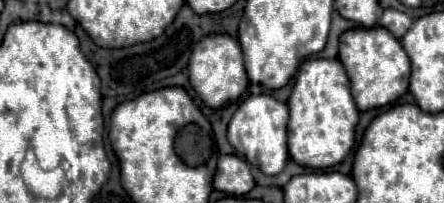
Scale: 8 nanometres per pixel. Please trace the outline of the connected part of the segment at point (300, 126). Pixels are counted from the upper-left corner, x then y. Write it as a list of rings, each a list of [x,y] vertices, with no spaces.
[[[304,60],[298,68],[292,94],[288,98],[288,152],[294,162],[308,168],[330,168],[340,164],[354,146],[358,108],[350,94],[350,82],[340,60]]]

